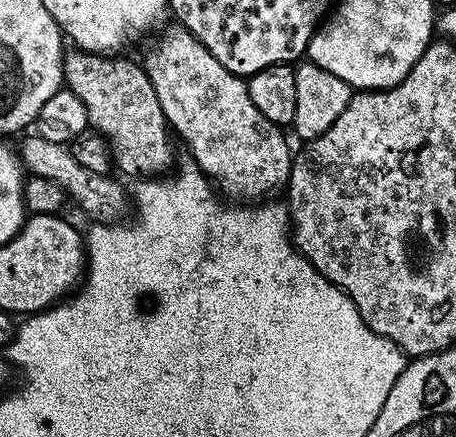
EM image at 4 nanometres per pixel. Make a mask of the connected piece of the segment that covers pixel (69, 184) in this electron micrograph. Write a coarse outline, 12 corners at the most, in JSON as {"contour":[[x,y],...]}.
{"contour":[[22,136],[21,164],[53,180],[102,224],[130,212],[113,175],[96,174],[68,144]]}

